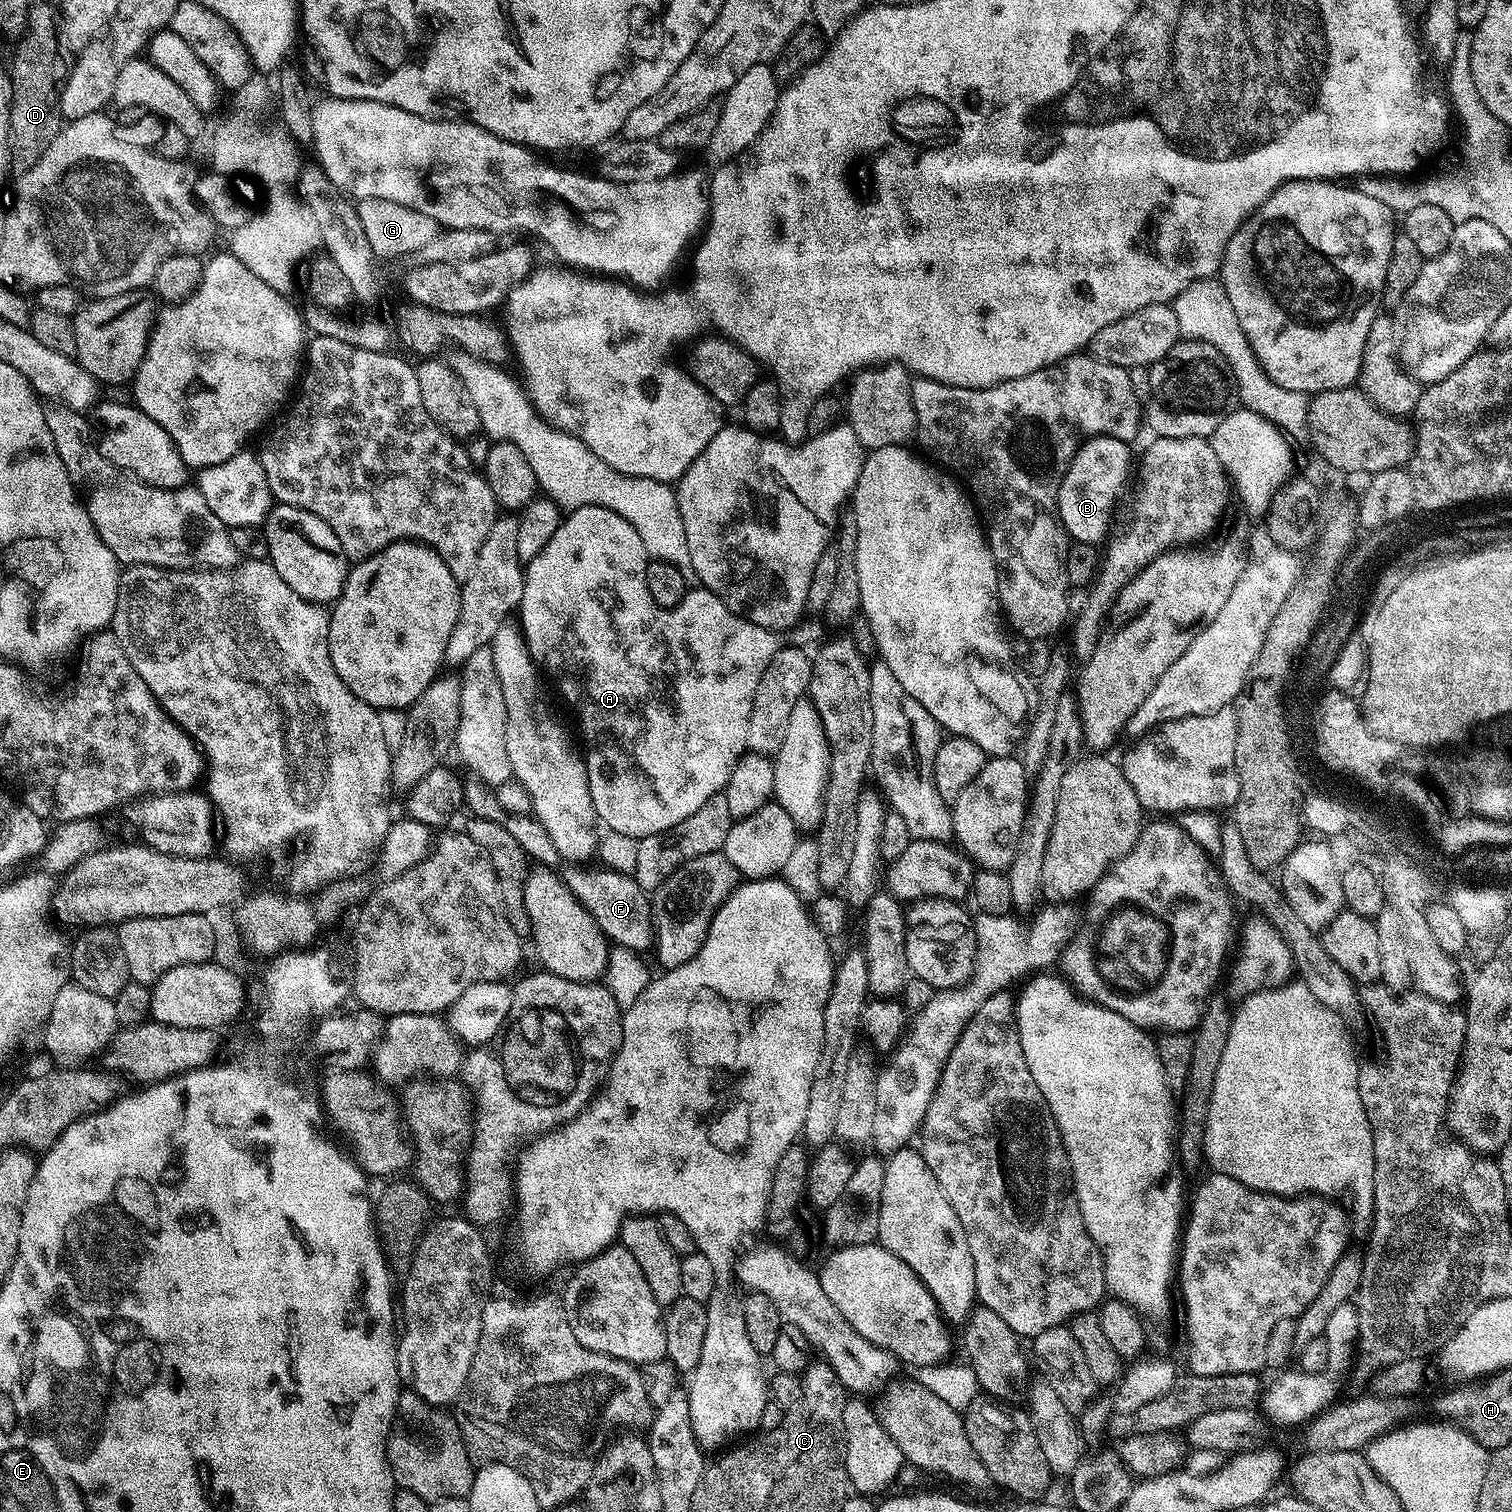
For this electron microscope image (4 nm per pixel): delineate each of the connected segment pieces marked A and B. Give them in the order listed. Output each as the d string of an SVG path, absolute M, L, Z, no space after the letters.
M602 506L571 509L561 519L558 530L554 530L554 538L550 538L550 542L542 546L542 554L527 561L524 568L524 589L518 609L518 627L524 633L524 641L528 643L528 653L545 673L548 671L556 679L557 686L564 691L565 702L576 711L576 716L580 719L580 732L584 735L583 747L586 749L590 798L594 802L597 821L605 829L629 835L637 841L650 834L662 834L670 830L670 826L678 826L678 822L690 818L690 814L700 809L711 796L723 793L726 782L730 782L734 766L748 746L746 726L750 726L750 710L754 706L758 682L762 682L766 666L770 666L782 647L781 637L777 633L734 614L722 602L722 598L703 586L689 590L676 608L659 608L654 598L650 598L650 590L646 590L646 566L649 559L638 530L634 530L634 526L630 526L630 522L622 518L622 514L614 514L614 510L606 510Z
M1092 436L1081 444L1066 474L1060 477L1056 511L1075 543L1100 546L1109 539L1112 511L1116 508L1116 499L1124 492L1124 483L1132 468L1132 452L1128 448L1131 447L1118 438Z

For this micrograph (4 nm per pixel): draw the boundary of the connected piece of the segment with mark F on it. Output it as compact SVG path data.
M568 866L563 869L564 885L586 906L598 922L606 937L617 947L645 953L655 943L655 917L652 915L650 896L631 875L609 870L583 872L583 867Z

